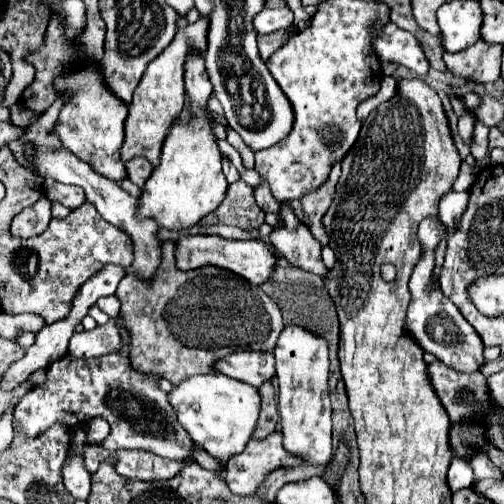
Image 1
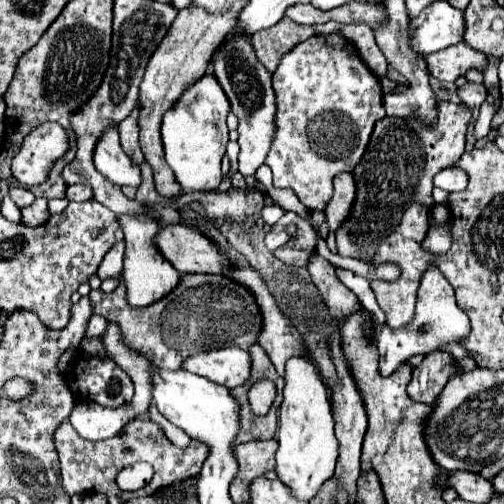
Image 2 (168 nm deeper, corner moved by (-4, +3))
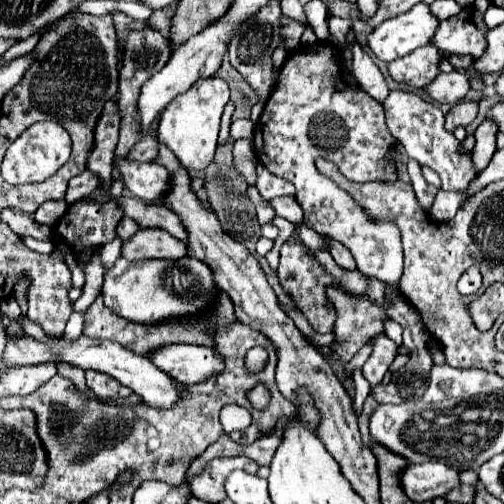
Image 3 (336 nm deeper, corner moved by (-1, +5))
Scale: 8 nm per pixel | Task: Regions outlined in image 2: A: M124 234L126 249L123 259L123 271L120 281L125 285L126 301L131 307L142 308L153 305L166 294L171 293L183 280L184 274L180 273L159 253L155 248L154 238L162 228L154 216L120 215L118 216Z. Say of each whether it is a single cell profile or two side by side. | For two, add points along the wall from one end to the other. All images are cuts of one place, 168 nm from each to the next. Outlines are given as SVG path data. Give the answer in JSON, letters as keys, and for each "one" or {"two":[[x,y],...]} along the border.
{"A":"one"}

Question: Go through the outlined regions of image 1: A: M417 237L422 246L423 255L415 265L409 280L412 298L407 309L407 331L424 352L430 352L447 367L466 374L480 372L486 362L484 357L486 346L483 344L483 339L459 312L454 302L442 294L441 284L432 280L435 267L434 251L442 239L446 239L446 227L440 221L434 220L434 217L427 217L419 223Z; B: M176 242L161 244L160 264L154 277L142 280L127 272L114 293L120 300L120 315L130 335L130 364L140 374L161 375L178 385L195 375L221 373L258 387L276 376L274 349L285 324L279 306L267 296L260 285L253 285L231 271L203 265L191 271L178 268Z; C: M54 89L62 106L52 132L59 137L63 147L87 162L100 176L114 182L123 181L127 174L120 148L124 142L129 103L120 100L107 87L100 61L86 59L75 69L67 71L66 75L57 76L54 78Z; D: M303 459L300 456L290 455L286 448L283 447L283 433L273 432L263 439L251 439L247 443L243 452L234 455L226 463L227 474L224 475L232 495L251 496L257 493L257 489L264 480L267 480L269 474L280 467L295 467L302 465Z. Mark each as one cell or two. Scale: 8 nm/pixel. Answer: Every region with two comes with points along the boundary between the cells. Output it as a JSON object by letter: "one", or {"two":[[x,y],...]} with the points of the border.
{"A":"one","B":{"two":[[272,353],[264,350],[234,351],[229,355],[224,355],[214,363],[216,372]]},"C":"one","D":"one"}

